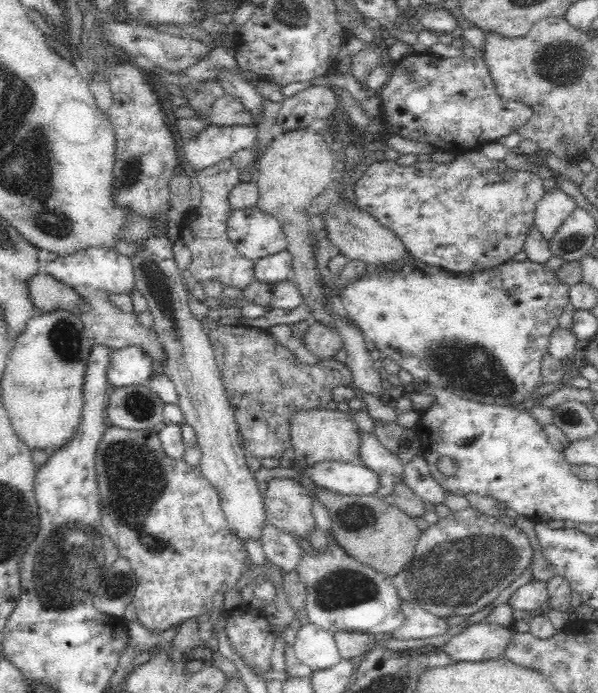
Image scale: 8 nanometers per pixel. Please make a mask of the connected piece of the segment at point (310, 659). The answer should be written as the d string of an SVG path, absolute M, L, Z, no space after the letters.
M311 622L299 628L293 649L296 658L313 671L330 668L341 659L334 633Z

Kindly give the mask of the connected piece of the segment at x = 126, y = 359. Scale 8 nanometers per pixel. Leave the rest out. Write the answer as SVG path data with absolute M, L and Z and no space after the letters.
M138 346L112 350L106 370L108 384L114 387L145 384L156 370L155 362Z

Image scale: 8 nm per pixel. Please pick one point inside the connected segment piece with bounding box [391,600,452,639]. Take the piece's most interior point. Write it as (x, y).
(419, 623)

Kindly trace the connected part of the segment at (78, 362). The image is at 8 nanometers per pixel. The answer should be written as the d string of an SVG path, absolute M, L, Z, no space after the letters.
M64 308L50 312L37 310L26 320L26 328L18 332L2 375L1 399L18 438L31 450L39 448L50 455L74 436L82 418L82 380L93 344L79 316Z

